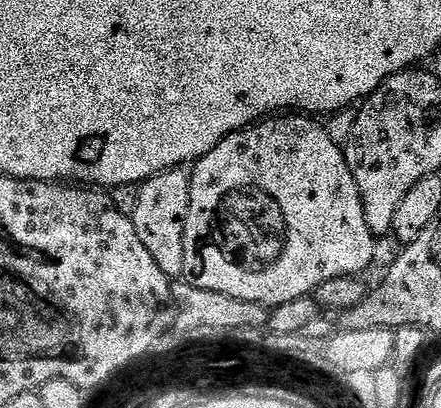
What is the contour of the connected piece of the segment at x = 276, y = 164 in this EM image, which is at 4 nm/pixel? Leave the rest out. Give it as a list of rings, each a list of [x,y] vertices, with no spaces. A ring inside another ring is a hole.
[[[280,113],[275,117],[257,121],[243,131],[233,131],[218,146],[201,159],[197,159],[190,171],[190,213],[186,217],[186,265],[183,278],[198,289],[210,289],[210,293],[226,293],[226,297],[234,297],[238,301],[260,303],[269,309],[280,307],[286,301],[303,299],[311,296],[322,285],[322,281],[330,281],[334,277],[363,276],[363,271],[372,263],[376,255],[377,236],[366,225],[366,217],[362,209],[362,201],[358,193],[358,185],[346,165],[346,157],[341,144],[330,141],[327,130],[316,123],[315,118],[304,113]]]

